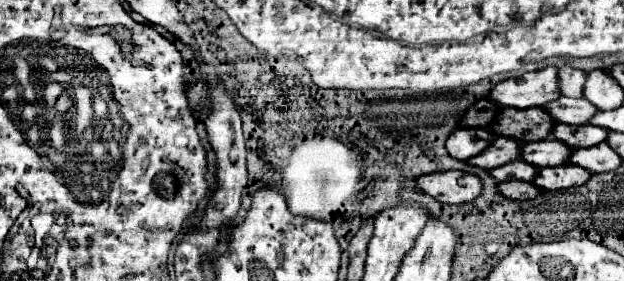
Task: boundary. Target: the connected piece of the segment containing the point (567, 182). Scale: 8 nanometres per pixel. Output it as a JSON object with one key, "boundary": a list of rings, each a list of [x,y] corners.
{"boundary":[[[561,164],[555,168],[539,168],[533,184],[541,190],[559,190],[559,188],[581,186],[589,180],[589,176],[591,174],[585,168],[573,164]]]}

